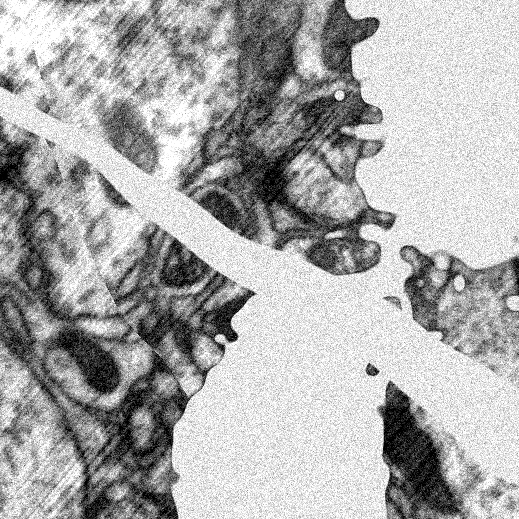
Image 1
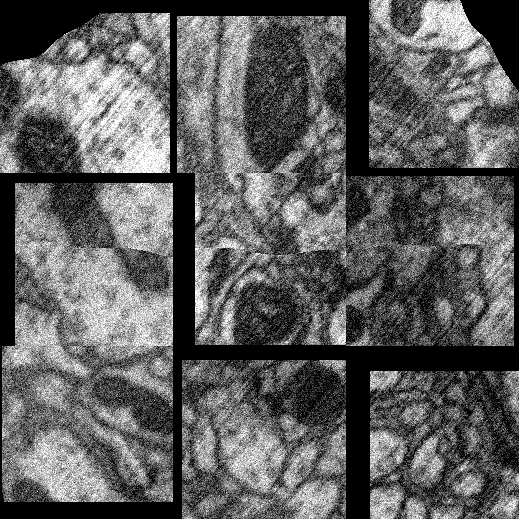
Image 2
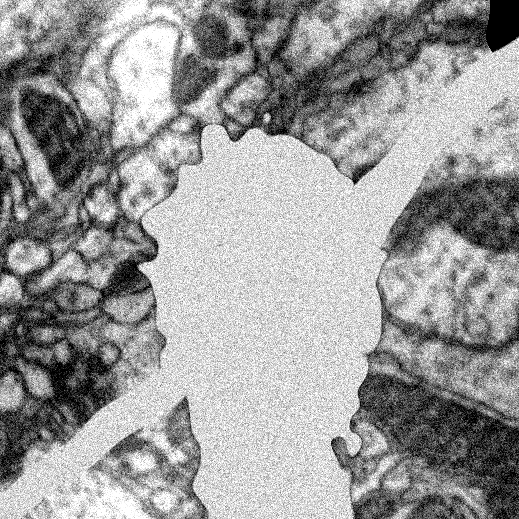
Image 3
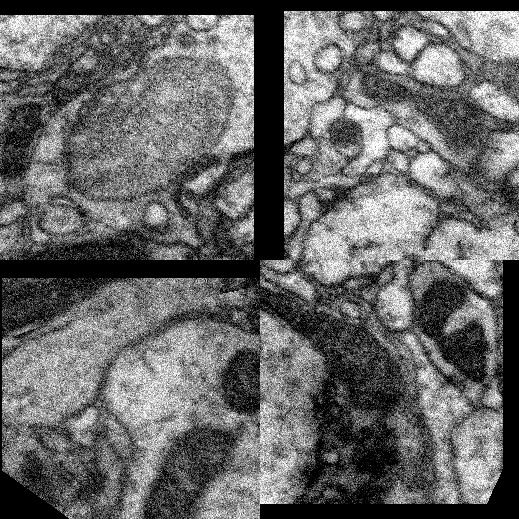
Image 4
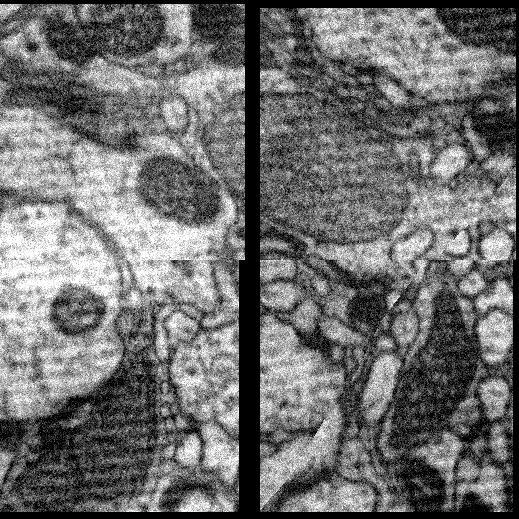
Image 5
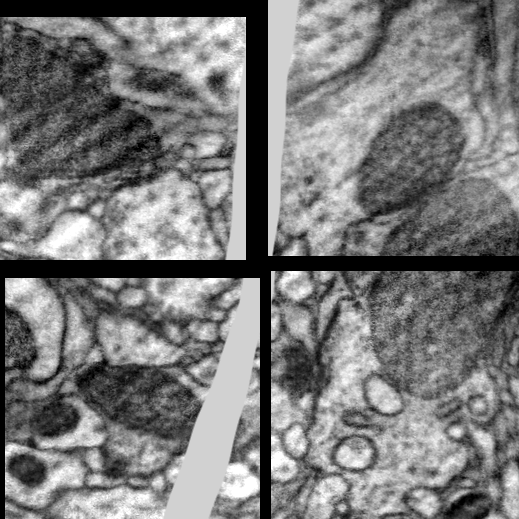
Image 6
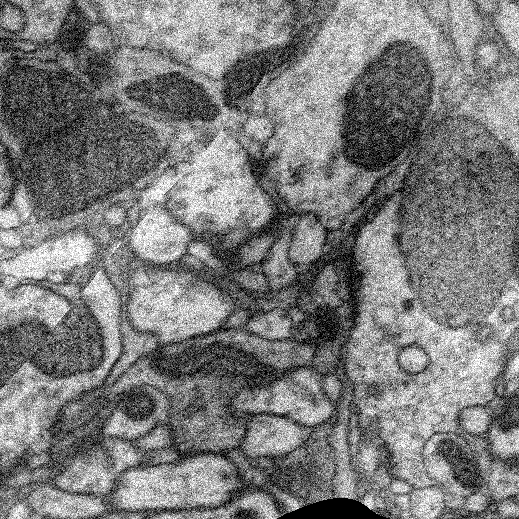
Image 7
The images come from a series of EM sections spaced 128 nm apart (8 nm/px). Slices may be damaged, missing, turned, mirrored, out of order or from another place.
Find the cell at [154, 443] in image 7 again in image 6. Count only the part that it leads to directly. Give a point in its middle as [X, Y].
[95, 461]

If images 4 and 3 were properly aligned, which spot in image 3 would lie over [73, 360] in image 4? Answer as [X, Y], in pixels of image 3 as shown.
[506, 376]

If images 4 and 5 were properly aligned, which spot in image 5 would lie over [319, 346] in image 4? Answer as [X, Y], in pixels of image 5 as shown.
[119, 394]

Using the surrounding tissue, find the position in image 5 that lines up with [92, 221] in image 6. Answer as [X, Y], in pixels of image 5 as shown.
[205, 439]

